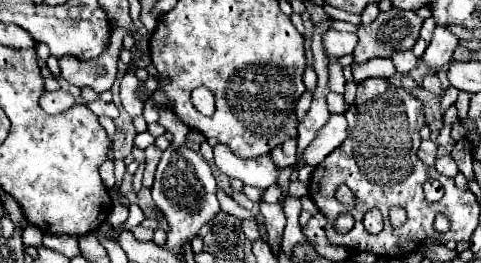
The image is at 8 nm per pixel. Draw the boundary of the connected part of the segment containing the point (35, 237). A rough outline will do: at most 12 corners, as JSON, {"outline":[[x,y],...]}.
{"outline":[[28,227],[22,233],[24,247],[42,245],[42,231]]}

